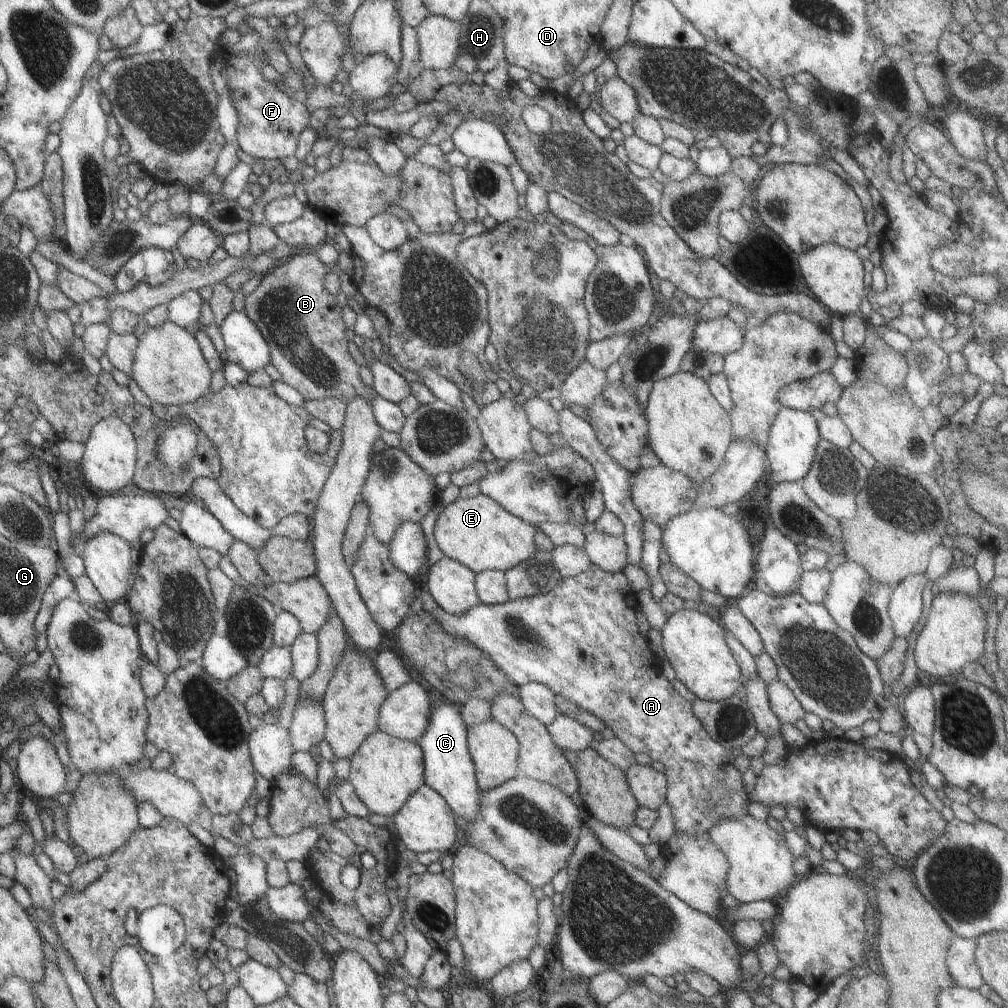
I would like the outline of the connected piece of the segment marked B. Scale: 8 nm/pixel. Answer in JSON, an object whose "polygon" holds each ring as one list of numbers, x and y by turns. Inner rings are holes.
{"polygon":[[295,252,262,274,259,285,244,296,242,311,266,340,269,363,279,373,279,381,297,389,305,400,334,398,346,403,359,397,371,406,375,392,363,384,347,351,342,308,323,286,323,277,333,270,315,254]]}

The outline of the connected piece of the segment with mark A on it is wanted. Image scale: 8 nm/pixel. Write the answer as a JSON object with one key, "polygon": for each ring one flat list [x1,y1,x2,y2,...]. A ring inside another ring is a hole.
{"polygon":[[589,565,583,569,579,574,571,575,568,577,561,577,559,582,550,590,544,593,536,594,535,596,526,596,518,599,508,599,505,602,497,604,483,604,479,603,477,606,471,607,464,613,452,615,445,612,433,599,432,596,421,587,417,586,414,592,423,603,422,611,427,611,435,620,440,624,440,627,446,632,451,633,453,636,464,638,470,643,473,643,484,655,487,655,491,662,501,671,508,679,515,685,519,686,523,683,539,683,548,686,556,696,563,697,570,700,576,707,590,712,603,721,605,727,610,728,613,734,625,745,630,748,634,753,645,752,651,760,658,760,665,767,662,772,666,778,666,791,665,802,671,807,671,814,674,820,674,832,682,833,695,833,701,835,708,833,715,822,731,818,731,816,743,816,747,814,747,792,743,790,743,782,741,782,741,772,738,772,735,764,733,765,733,756,731,749,725,748,723,744,712,740,703,730,703,726,693,716,691,712,691,705,688,700,681,697,673,690,667,678,663,676,660,669,657,669,657,660,653,658,653,653,648,648,646,638,642,637,636,629,634,629,633,616,637,610,636,595,631,592,625,575,621,571,607,572,597,568,595,565]]}

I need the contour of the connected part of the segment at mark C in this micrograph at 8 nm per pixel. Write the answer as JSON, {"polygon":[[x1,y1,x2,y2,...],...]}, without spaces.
{"polygon":[[433,693,431,699,432,713,428,719,426,731,415,742,422,752,423,782,443,797,453,814,461,816,465,822,469,822,479,810,482,794,476,783,474,766,466,745,467,726,459,716,457,706,436,704,436,699,440,699,440,697]]}

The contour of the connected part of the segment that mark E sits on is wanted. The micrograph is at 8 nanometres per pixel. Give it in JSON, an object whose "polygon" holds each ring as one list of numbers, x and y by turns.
{"polygon":[[481,493,471,498,457,497,442,508,433,526,435,544,443,557,456,560,475,574,486,570,506,571,527,560,536,549,533,542,536,531,532,524,511,516]]}

